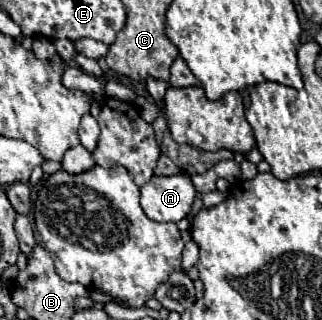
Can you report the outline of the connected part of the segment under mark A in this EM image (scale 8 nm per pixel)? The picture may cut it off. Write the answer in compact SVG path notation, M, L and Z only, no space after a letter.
M153 176L141 188L141 208L155 222L179 222L191 214L197 198L189 176Z

